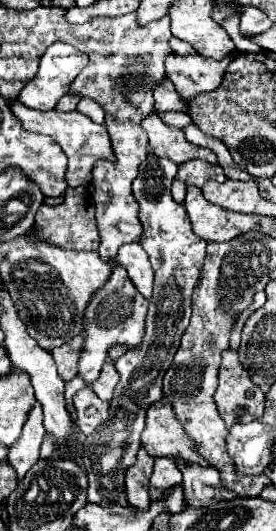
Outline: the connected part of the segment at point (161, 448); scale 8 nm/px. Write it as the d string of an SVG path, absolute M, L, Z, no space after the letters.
M166 398L148 408L146 428L142 432L140 442L152 458L182 458L184 462L206 466L206 460L198 452L194 452L194 442L188 438L182 424L176 420L172 406Z

